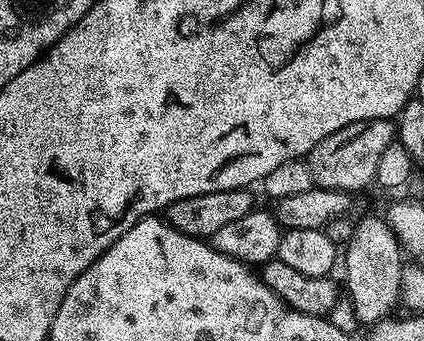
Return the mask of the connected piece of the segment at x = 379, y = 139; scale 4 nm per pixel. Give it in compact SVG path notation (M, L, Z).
M393 119L361 120L344 126L344 130L336 130L336 134L328 134L324 142L320 142L310 151L308 163L315 185L319 188L357 194L365 190L369 184L375 183L376 166L380 166L380 158L388 146L395 143L396 124Z

